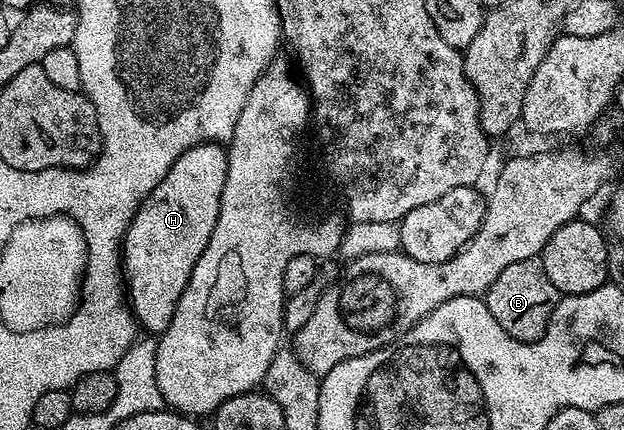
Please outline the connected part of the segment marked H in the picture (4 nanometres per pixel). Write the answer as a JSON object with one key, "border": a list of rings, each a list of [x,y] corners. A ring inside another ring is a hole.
{"border":[[[200,143],[197,147],[187,149],[171,169],[167,169],[167,177],[139,205],[129,228],[125,230],[123,240],[123,278],[127,288],[127,298],[133,309],[133,316],[138,324],[145,327],[146,332],[160,333],[171,325],[171,317],[177,308],[183,289],[187,289],[187,281],[191,281],[191,273],[195,269],[195,261],[203,257],[203,249],[207,249],[207,241],[211,241],[211,233],[215,229],[215,221],[219,217],[219,201],[223,197],[223,185],[227,181],[227,151],[219,143]]]}

